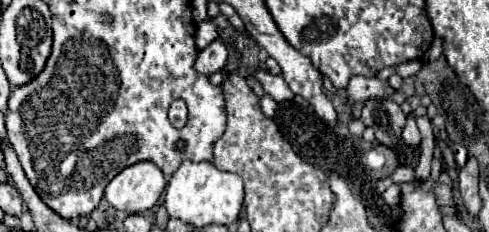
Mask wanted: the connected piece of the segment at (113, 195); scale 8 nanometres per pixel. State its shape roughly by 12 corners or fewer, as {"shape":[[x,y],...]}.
{"shape":[[136,163],[108,183],[116,211],[144,213],[166,179],[154,163]]}

